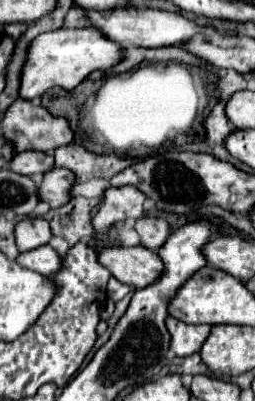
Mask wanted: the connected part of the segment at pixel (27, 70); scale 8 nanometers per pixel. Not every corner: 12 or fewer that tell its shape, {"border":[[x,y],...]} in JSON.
{"border":[[52,30],[26,52],[20,96],[74,90],[120,60],[98,30]]}

